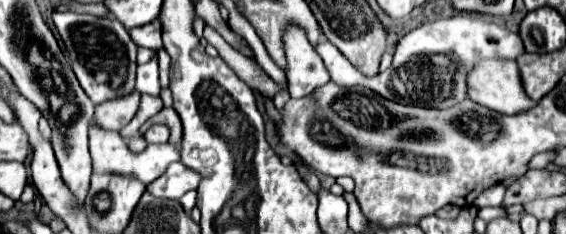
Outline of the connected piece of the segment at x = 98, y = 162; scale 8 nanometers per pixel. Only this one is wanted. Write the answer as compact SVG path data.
M90 127L90 155L92 155L92 169L94 173L116 173L116 175L130 175L148 185L150 181L158 179L166 167L174 161L180 161L180 149L172 147L170 143L148 145L140 153L132 153L126 141L116 131L98 131L98 127Z

